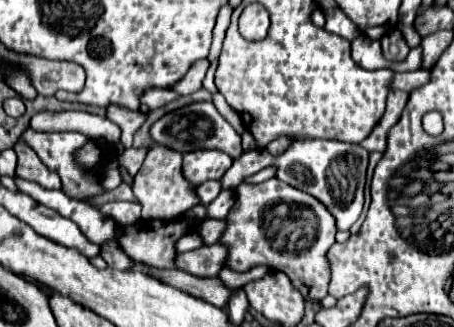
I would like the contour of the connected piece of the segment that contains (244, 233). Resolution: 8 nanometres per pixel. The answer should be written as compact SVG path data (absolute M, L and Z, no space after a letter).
M269 179L257 185L241 183L235 189L235 205L225 217L225 223L227 227L221 233L219 243L227 247L227 259L225 259L227 269L245 273L251 271L253 267L267 265L273 271L285 273L291 279L291 283L303 293L305 301L313 301L315 305L321 303L321 299L327 295L327 283L329 283L329 265L325 253L335 243L337 229L333 215L329 215L329 211L315 197L295 187L289 187L277 179Z

